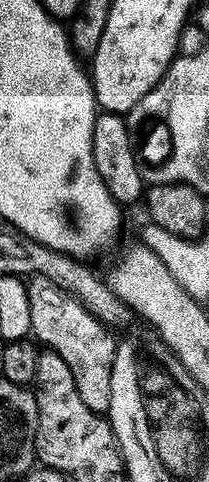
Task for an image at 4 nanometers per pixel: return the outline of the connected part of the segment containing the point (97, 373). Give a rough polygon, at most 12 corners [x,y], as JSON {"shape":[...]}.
{"shape":[[33,275],[31,335],[59,354],[90,410],[107,413],[117,337]]}

